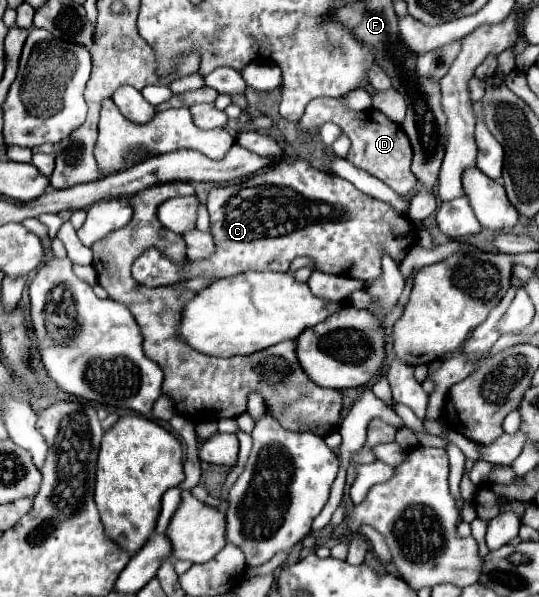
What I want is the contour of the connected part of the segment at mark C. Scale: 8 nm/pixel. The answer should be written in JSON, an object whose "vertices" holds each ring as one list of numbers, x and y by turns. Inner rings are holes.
{"vertices":[[242,132,236,140,250,152,274,158,274,168,246,182,210,190,210,234,216,244,210,258,174,262,152,246,138,256,132,266,132,276,138,284,158,288,198,276,234,276,244,270,288,272,296,256,314,258,318,270,328,274,370,280,380,274,384,254,400,262,414,246,412,222,398,216,390,204,360,192,354,184,336,174,324,174,312,168,300,158,286,158,276,140,266,132]]}

